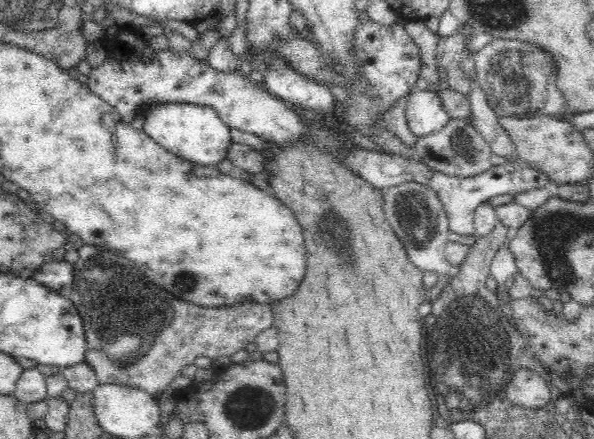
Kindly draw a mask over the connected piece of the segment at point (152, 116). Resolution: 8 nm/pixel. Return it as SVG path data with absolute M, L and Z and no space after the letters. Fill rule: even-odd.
M161 103L146 112L142 128L151 139L167 151L185 160L203 165L217 165L227 156L231 144L227 126L210 106L187 103Z

